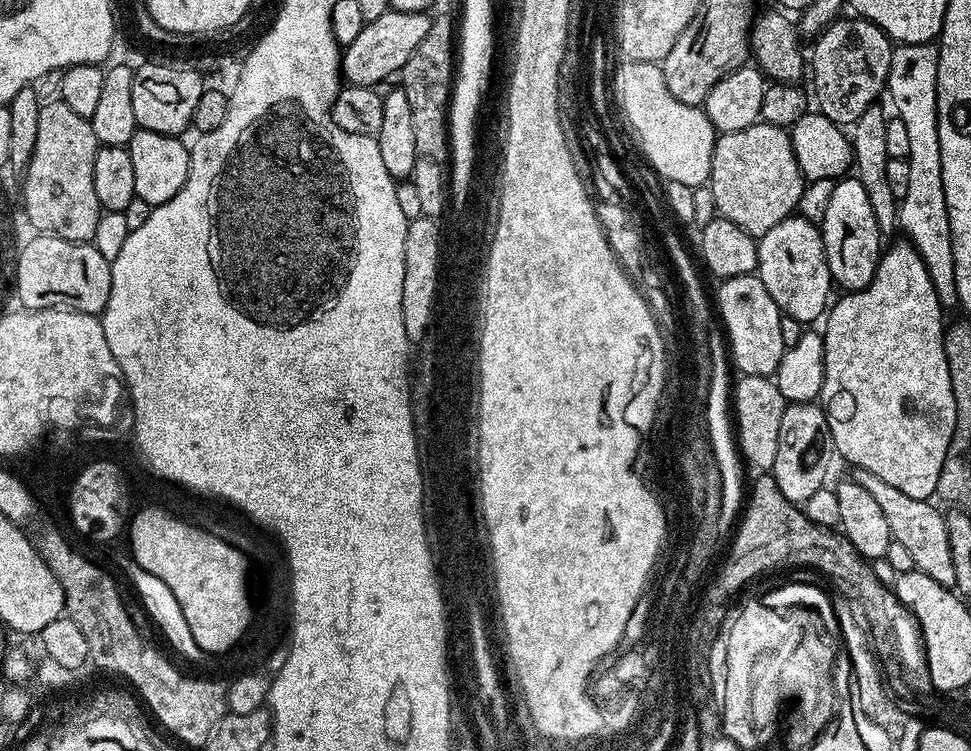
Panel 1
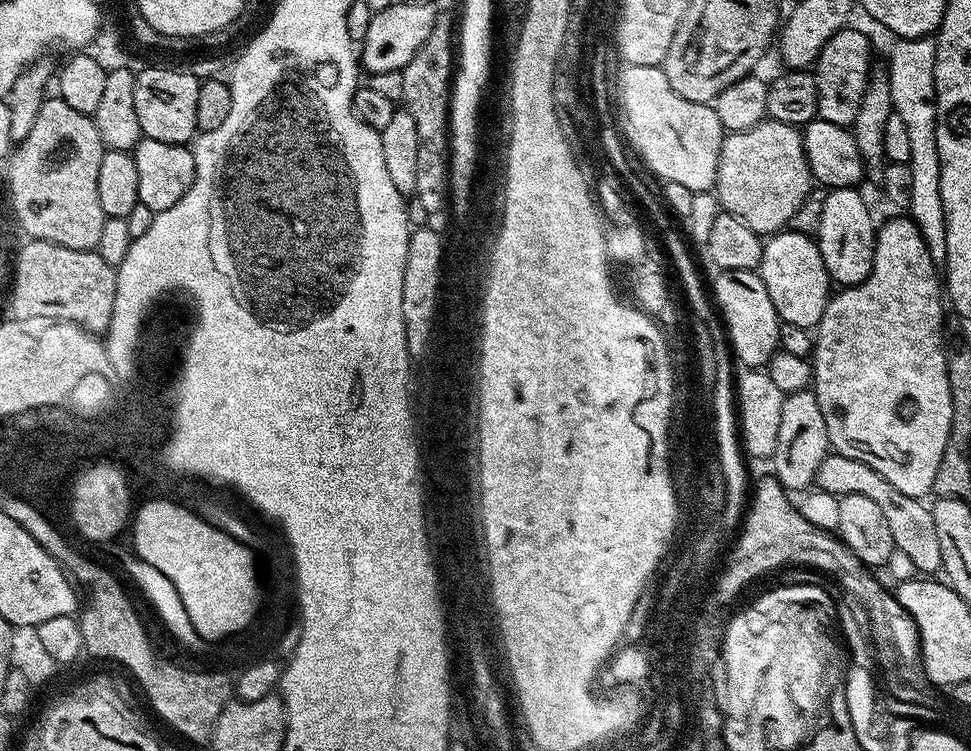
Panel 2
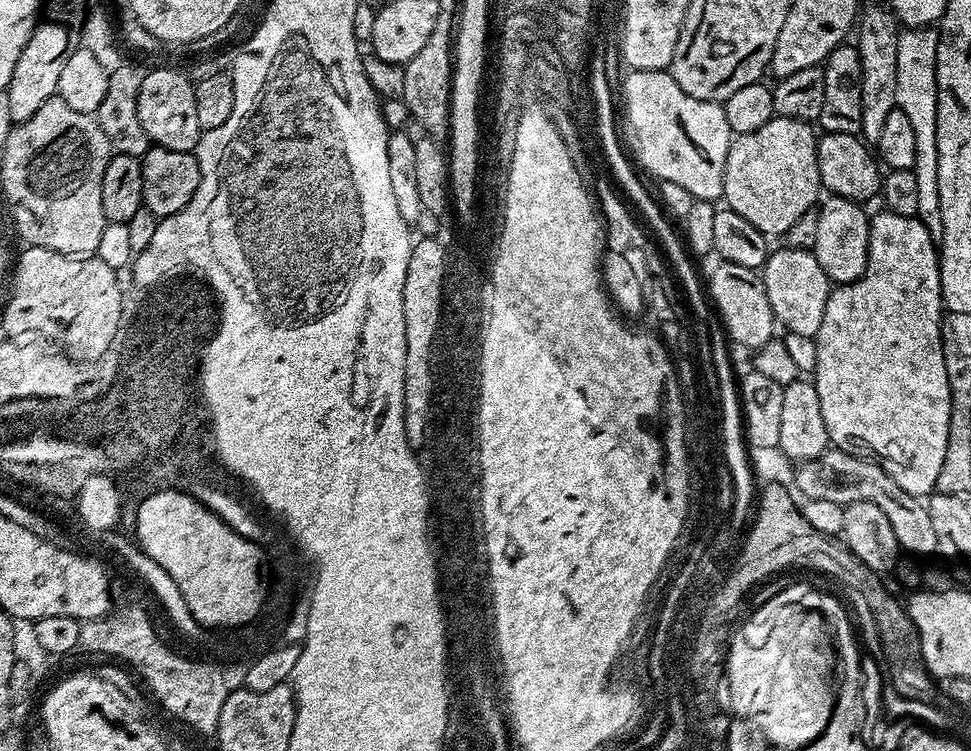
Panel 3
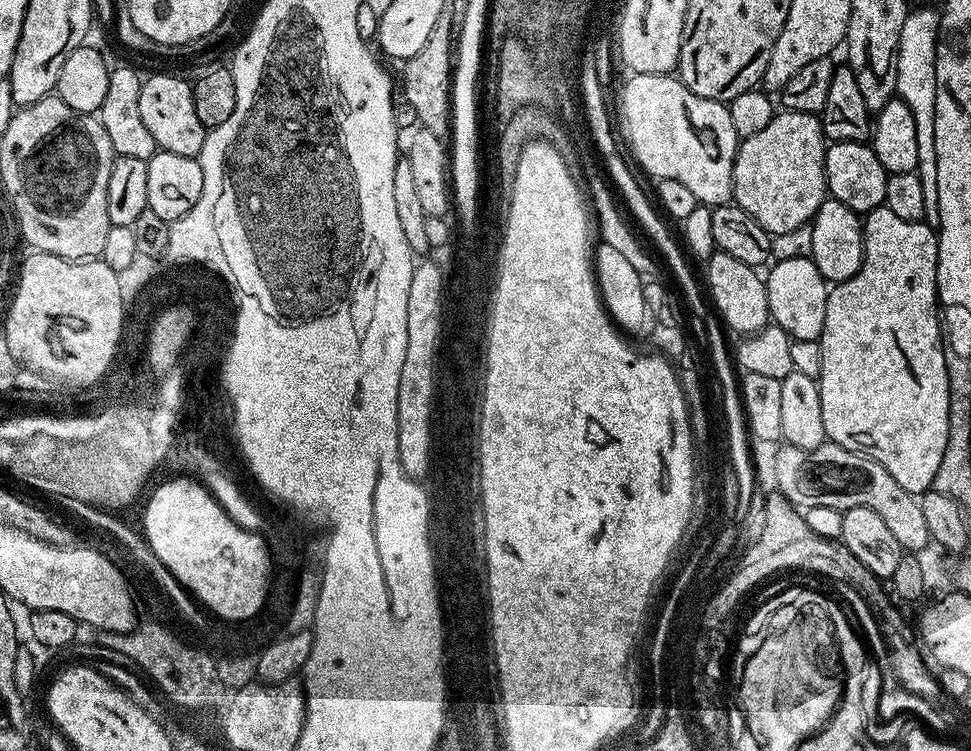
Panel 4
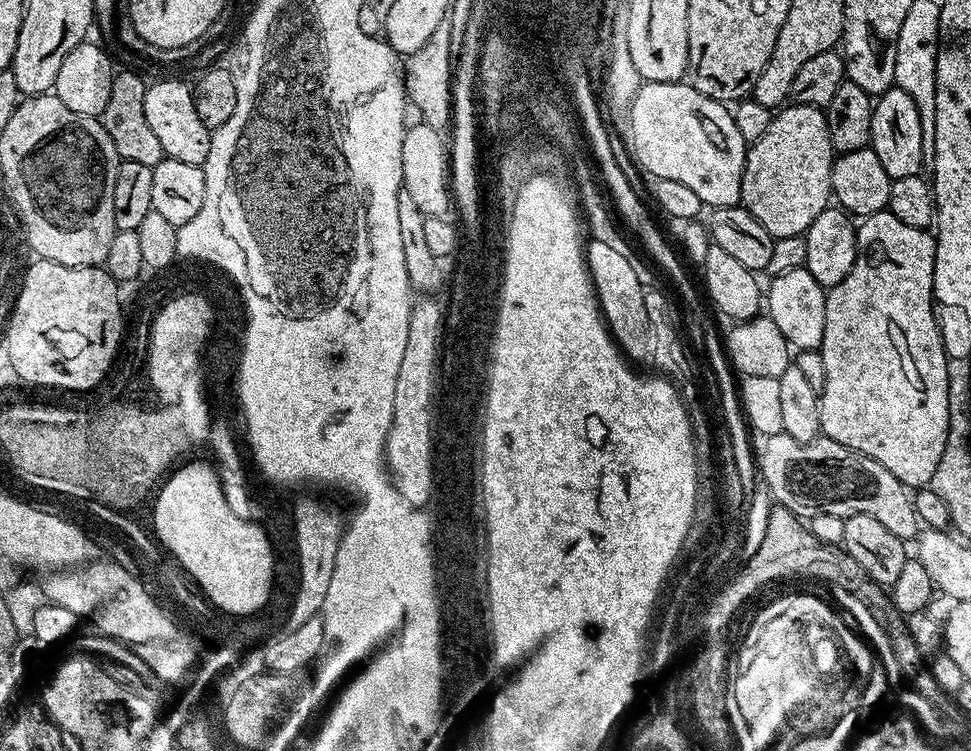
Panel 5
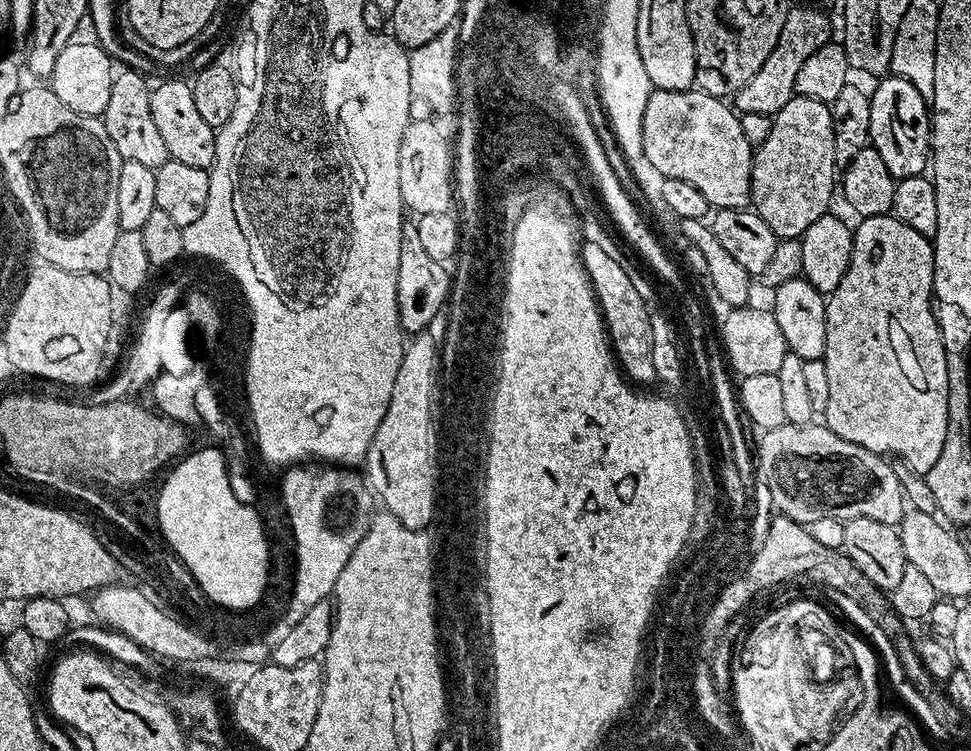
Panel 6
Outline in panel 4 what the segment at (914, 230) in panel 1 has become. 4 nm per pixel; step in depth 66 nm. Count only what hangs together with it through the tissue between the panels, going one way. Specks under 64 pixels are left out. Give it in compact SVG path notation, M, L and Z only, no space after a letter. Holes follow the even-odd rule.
M913 7L906 22L902 22L902 34L898 38L898 82L896 96L914 114L914 127L918 130L918 166L922 190L926 194L924 220L939 225L938 214L938 162L934 154L934 110L936 109L936 43L940 33L940 12L932 8Z

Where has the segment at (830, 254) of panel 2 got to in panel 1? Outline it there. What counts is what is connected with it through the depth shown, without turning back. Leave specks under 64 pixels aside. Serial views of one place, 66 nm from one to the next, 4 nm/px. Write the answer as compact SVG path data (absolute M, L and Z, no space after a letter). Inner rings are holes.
M841 178L836 181L834 194L823 223L819 225L820 235L824 237L824 253L833 281L848 292L865 288L876 276L876 263L882 255L882 237L880 227L870 210L866 190L862 182L855 178Z

